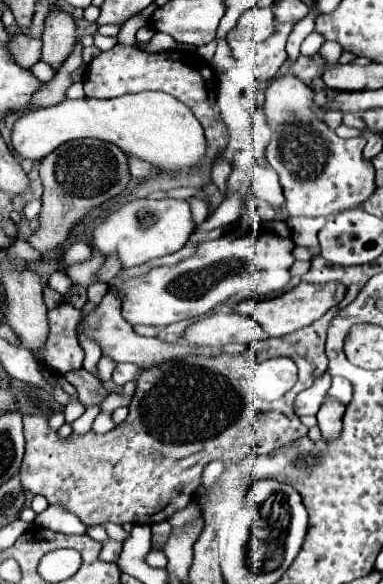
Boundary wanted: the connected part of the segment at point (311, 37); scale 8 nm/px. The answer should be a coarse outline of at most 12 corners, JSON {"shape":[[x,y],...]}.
{"shape":[[308,34],[300,46],[302,56],[314,56],[322,46],[320,34]]}

